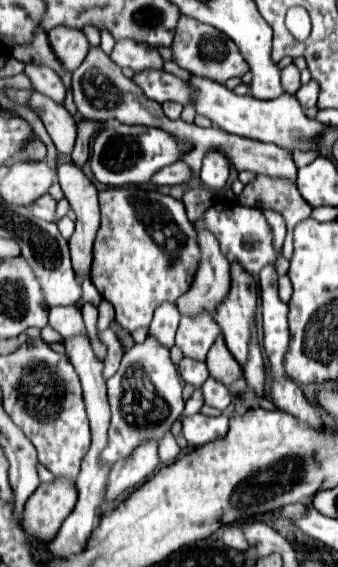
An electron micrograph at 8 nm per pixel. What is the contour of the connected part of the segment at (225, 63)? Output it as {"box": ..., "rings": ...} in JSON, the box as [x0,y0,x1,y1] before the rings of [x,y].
{"box":[171,16,249,82],"rings":[[[181,16],[179,24],[177,24],[175,42],[171,48],[173,48],[175,62],[181,68],[185,68],[197,76],[211,78],[215,82],[225,82],[233,76],[243,76],[249,70],[249,64],[245,64],[239,48],[233,44],[233,40],[229,40],[229,36],[225,36],[223,32],[219,32],[213,26],[205,26],[187,16]]]}

